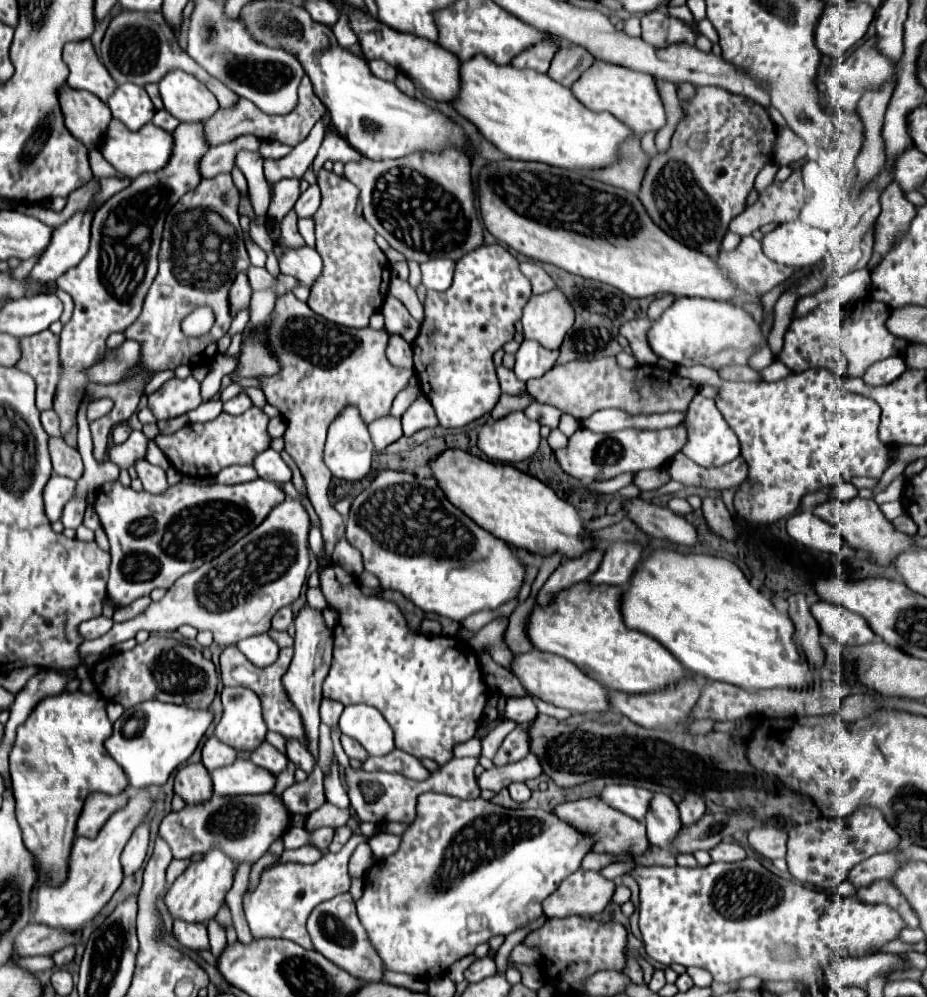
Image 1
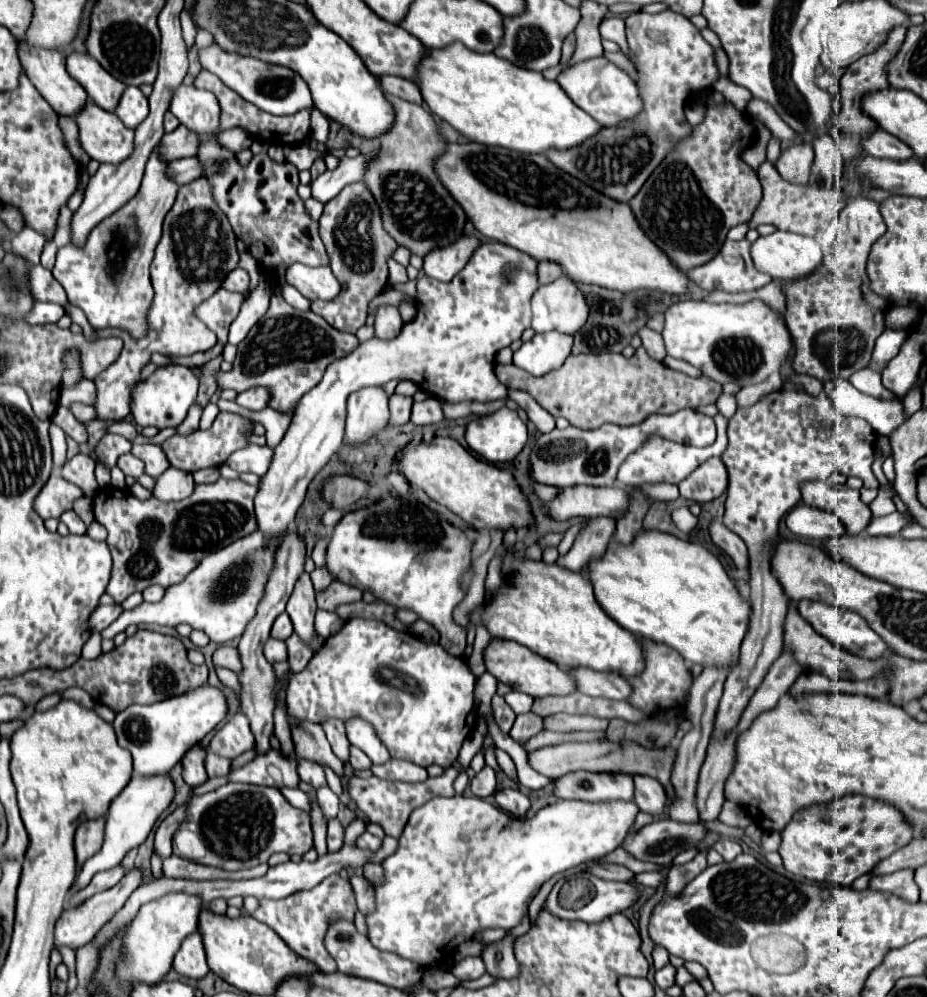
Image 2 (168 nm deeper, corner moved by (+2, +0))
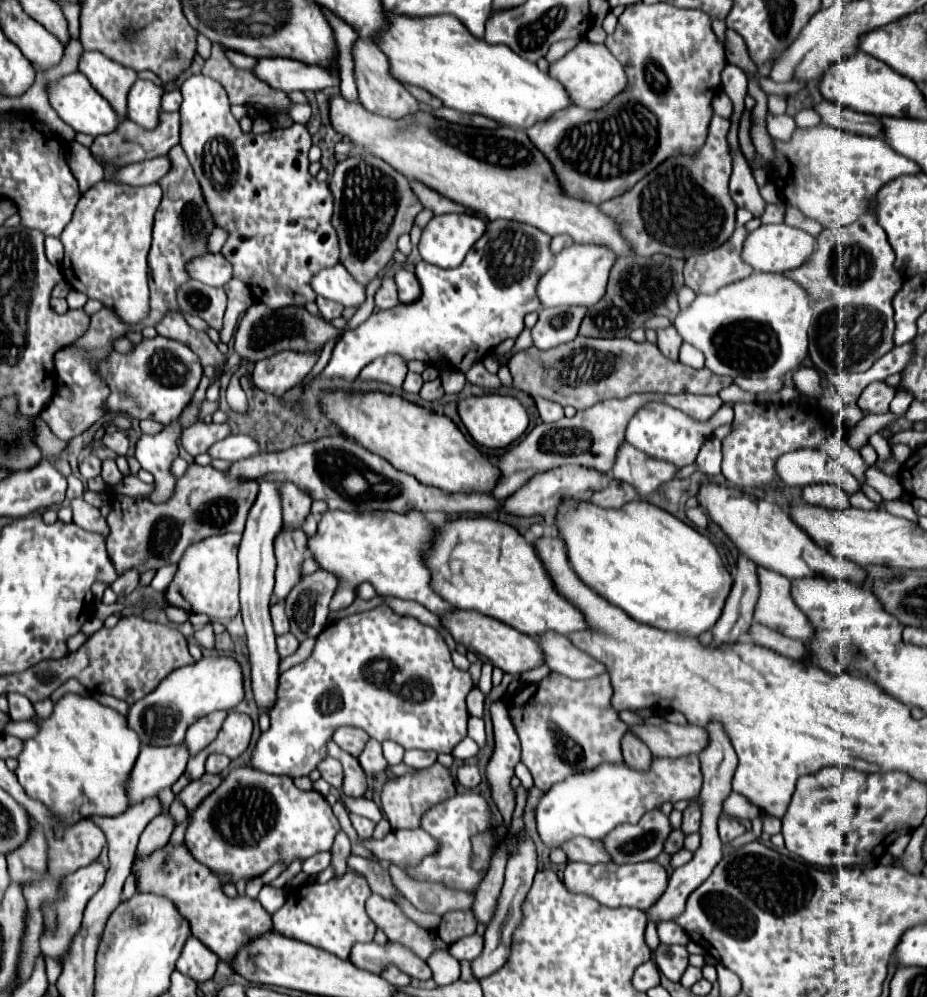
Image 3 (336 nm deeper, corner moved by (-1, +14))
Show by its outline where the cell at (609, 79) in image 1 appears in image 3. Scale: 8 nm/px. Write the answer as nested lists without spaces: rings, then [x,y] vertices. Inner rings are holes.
[[[588,40],[580,42],[564,58],[550,64],[550,74],[558,82],[562,82],[562,86],[568,90],[576,106],[582,106],[588,110],[604,108],[614,96],[618,96],[624,90],[624,86],[628,86],[624,66],[616,58],[612,58],[612,52],[604,44],[592,44]]]

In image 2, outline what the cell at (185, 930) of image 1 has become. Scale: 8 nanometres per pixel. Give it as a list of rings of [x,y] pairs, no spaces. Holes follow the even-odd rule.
[[[197,932],[187,936],[187,940],[181,944],[181,948],[173,960],[173,970],[179,976],[193,978],[193,980],[203,978],[209,972],[209,966],[205,960],[205,948],[203,948],[201,936]]]

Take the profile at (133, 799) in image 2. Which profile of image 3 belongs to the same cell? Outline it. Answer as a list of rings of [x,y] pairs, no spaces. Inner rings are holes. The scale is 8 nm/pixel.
[[[182,744],[180,746],[142,746],[140,756],[126,782],[126,794],[128,794],[130,806],[136,806],[146,798],[156,798],[160,790],[170,788],[186,770],[186,762],[188,762],[188,750],[184,750]]]

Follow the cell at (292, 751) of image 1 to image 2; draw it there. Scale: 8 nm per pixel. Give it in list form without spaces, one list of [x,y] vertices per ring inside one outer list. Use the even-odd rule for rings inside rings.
[[[299,760],[299,776],[303,782],[315,786],[315,788],[321,788],[321,786],[327,786],[327,780],[325,780],[325,770],[315,764],[315,762],[309,762],[309,760]]]

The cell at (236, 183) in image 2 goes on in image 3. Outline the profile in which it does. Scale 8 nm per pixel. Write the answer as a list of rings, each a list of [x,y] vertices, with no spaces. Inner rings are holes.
[[[198,74],[184,80],[180,92],[184,96],[180,106],[180,146],[196,170],[204,198],[208,198],[208,208],[216,214],[216,226],[230,232],[222,254],[232,262],[234,278],[250,286],[254,300],[266,302],[272,308],[304,306],[308,300],[316,300],[310,278],[316,270],[338,262],[338,238],[330,224],[332,194],[328,184],[316,182],[308,172],[308,150],[312,140],[306,126],[292,124],[290,128],[266,134],[244,134],[230,112],[230,102],[220,82]]]

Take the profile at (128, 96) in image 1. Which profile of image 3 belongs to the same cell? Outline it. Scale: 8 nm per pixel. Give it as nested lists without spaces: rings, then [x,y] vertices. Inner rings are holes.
[[[136,80],[128,92],[126,116],[144,130],[152,130],[158,124],[162,94],[162,88],[152,84],[150,80]]]

